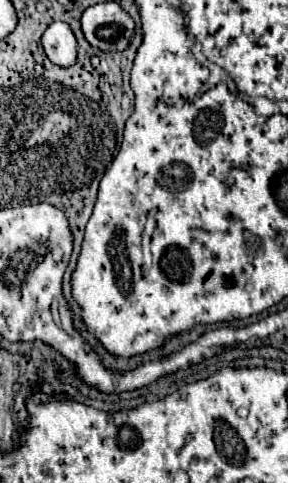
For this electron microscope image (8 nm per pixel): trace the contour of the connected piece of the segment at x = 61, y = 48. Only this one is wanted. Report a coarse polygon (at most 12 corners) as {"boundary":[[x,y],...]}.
{"boundary":[[51,23],[41,37],[45,55],[59,67],[77,59],[67,23]]}

